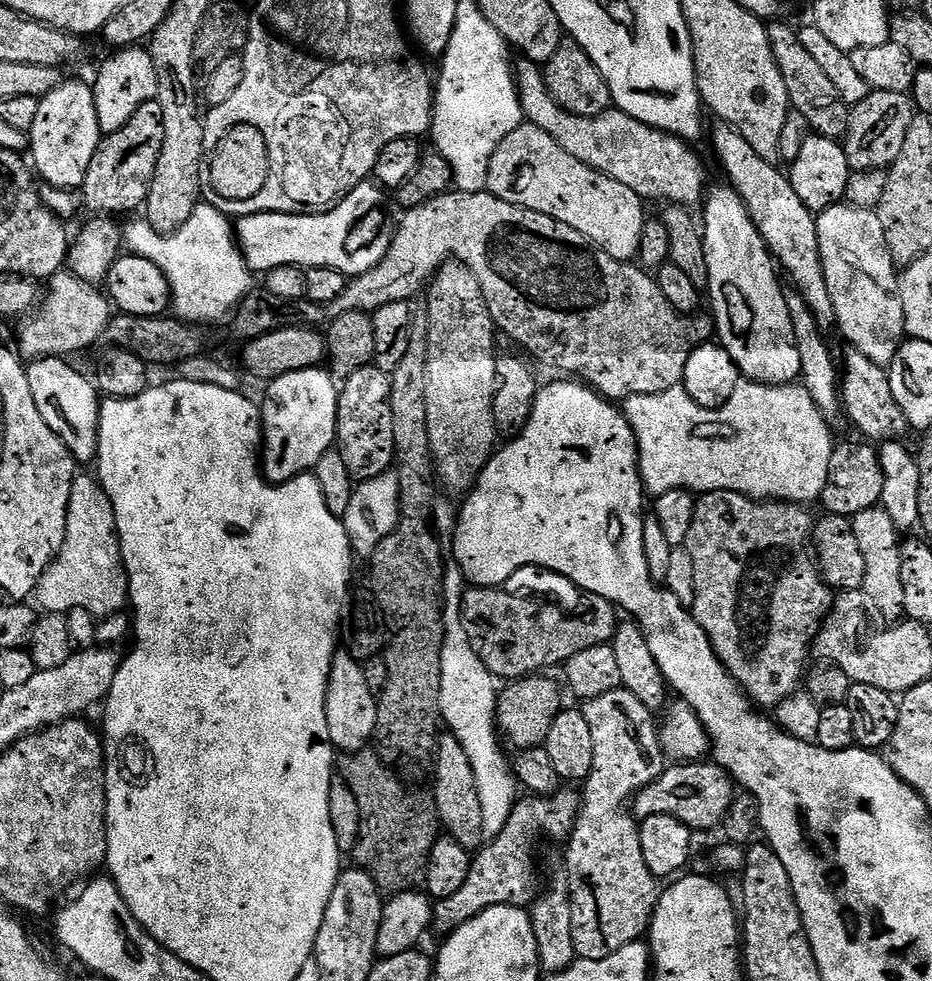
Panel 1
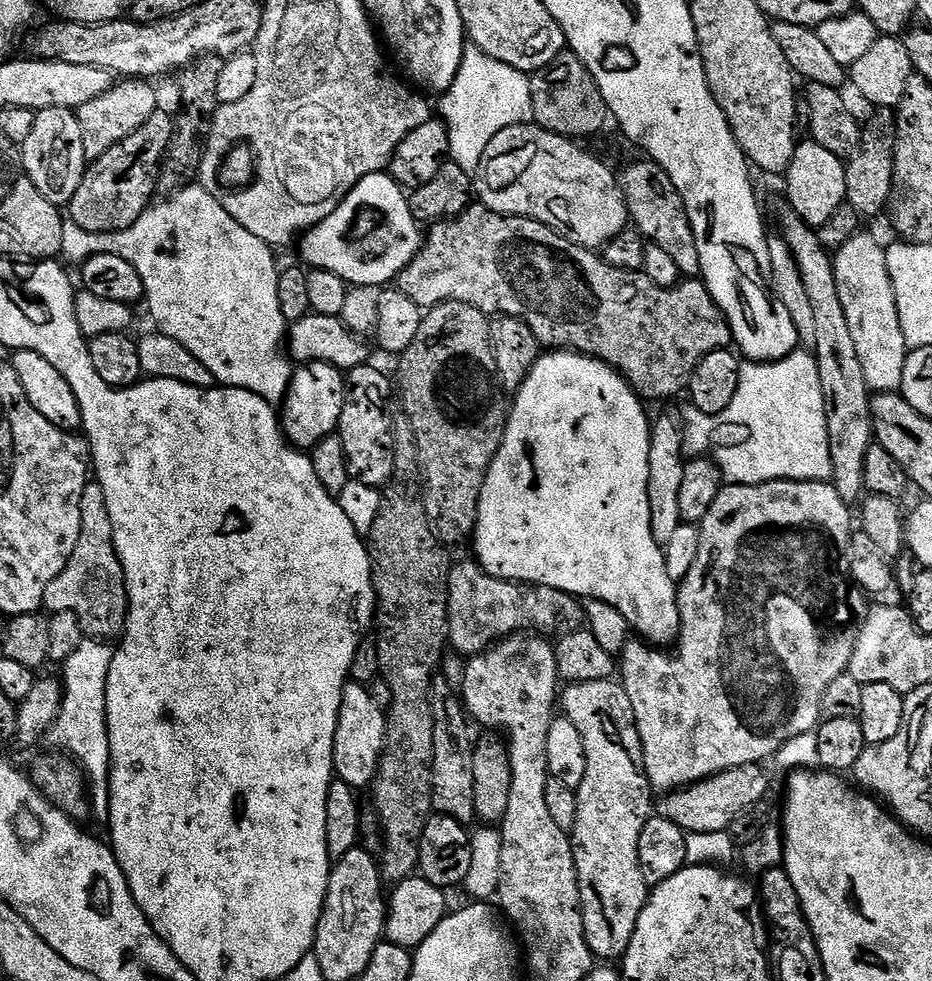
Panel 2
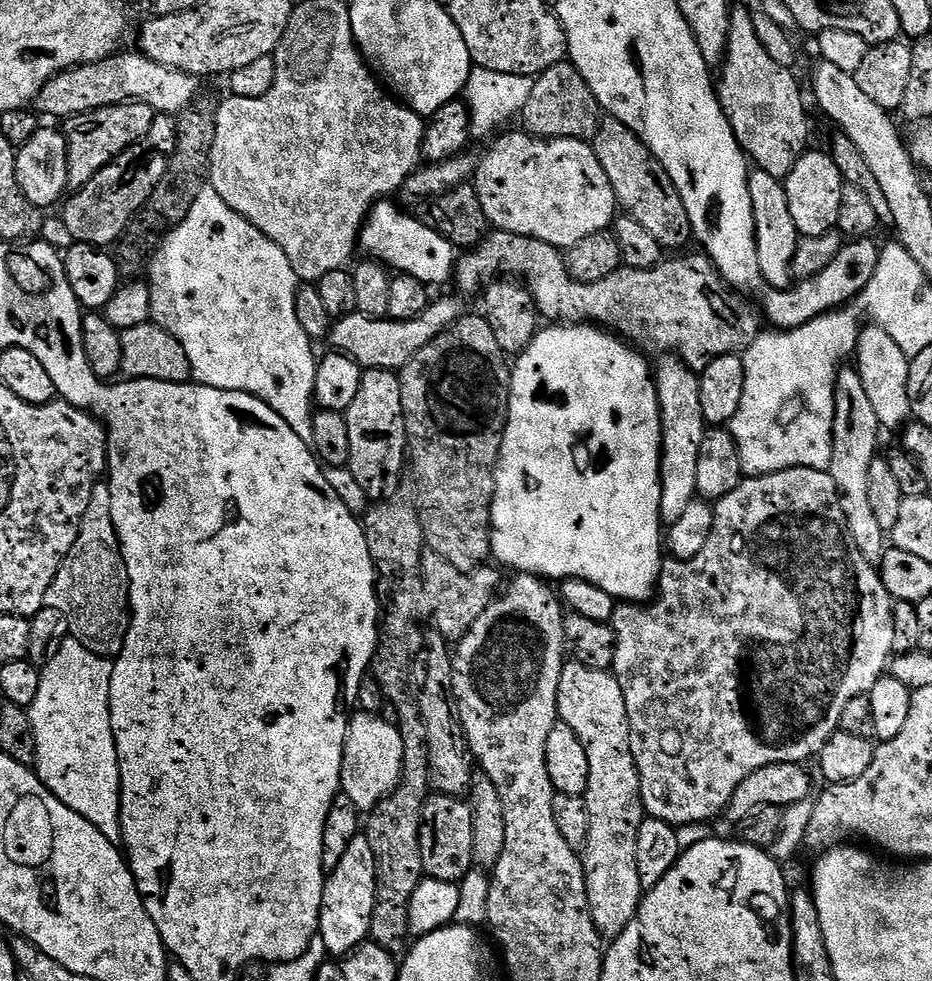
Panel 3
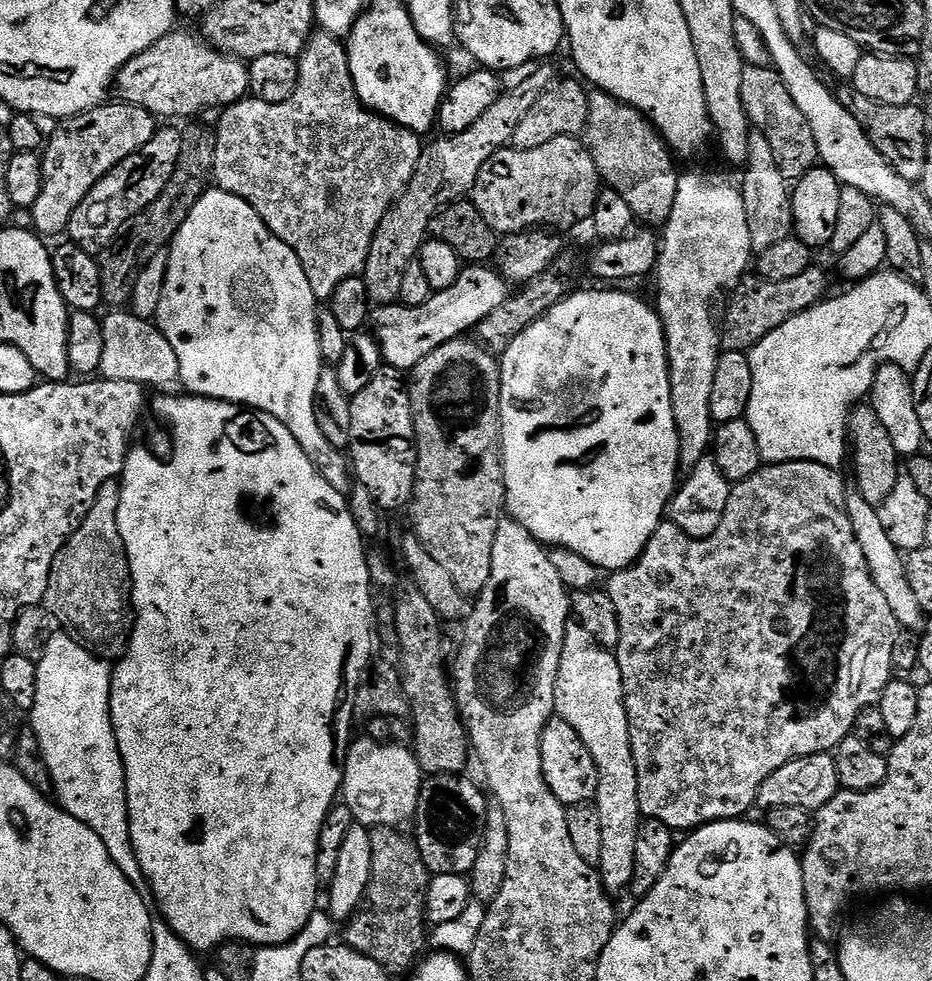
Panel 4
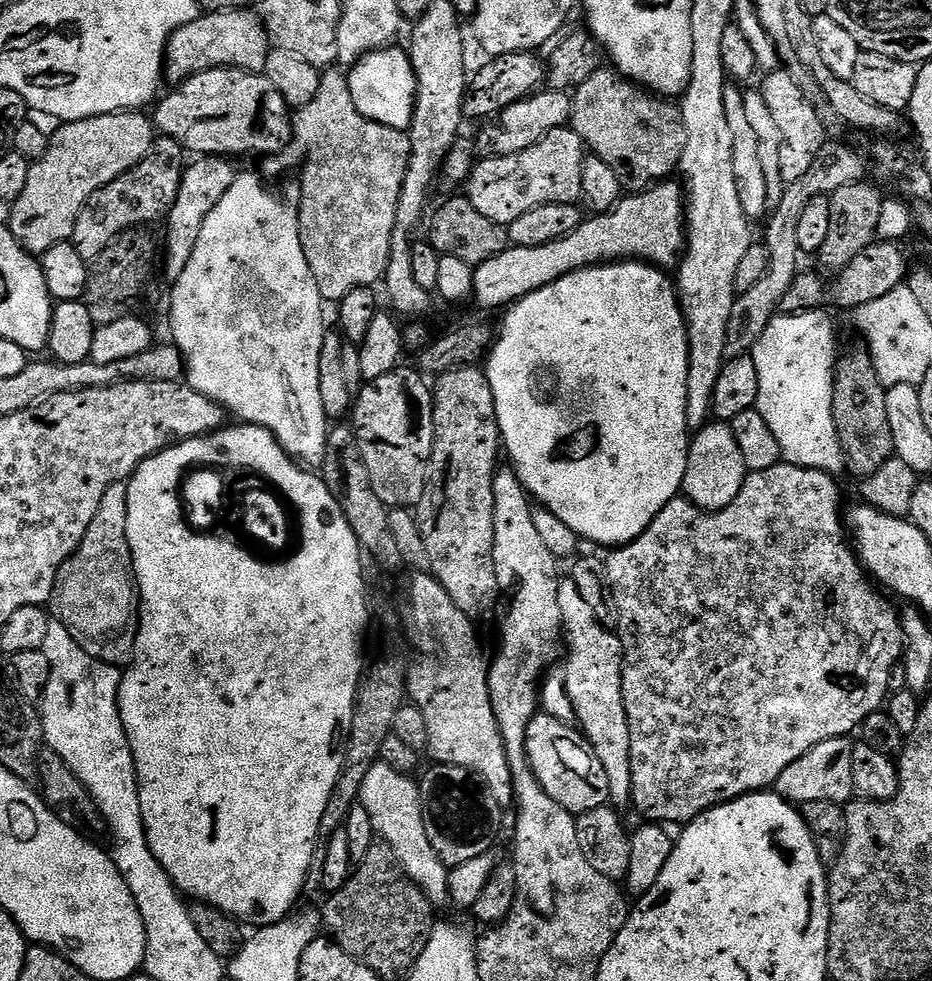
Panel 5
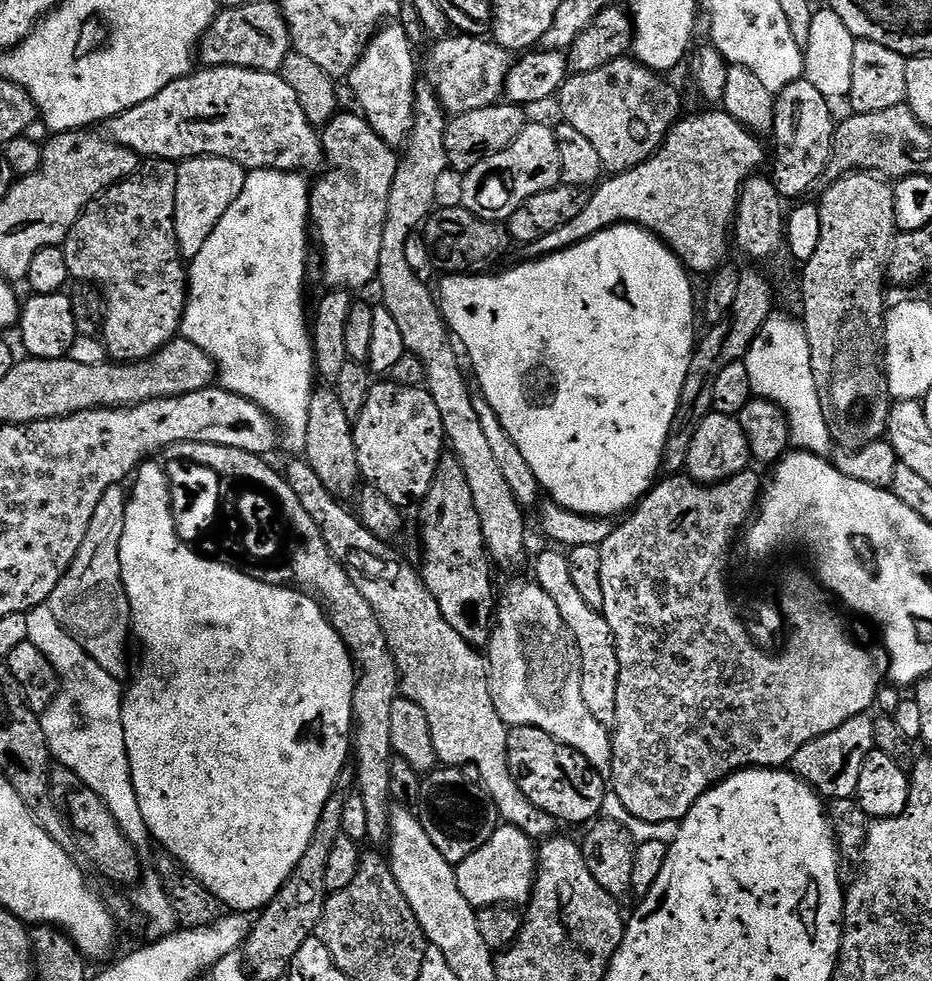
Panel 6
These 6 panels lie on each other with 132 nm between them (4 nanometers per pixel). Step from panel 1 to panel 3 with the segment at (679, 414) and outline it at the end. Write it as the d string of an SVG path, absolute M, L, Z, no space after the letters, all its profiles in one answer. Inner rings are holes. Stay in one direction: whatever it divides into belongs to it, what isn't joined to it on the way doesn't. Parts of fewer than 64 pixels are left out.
M852 308L825 312L797 328L761 331L759 338L742 353L746 370L746 390L742 406L734 414L730 431L748 476L765 476L787 468L813 468L828 471L832 461L832 427L834 426L834 386L842 362L853 355L862 323Z

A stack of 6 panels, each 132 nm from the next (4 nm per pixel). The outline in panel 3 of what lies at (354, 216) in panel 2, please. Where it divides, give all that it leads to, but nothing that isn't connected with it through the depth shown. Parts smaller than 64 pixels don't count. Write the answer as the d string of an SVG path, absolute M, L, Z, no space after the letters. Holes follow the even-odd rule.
M383 198L369 209L368 217L360 231L359 247L362 250L364 248L367 251L365 253L369 257L380 261L393 271L418 278L419 281L426 285L442 284L447 279L449 281L453 277L455 264L458 259L455 245L450 243L448 239L443 238L437 231L431 230L430 227L418 220L415 215L402 212L392 202L389 199Z

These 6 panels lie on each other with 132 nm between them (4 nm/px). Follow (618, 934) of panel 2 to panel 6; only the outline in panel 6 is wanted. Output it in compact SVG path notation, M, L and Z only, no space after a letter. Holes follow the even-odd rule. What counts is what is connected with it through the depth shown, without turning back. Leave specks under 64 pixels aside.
M560 550L552 551L556 552L544 552L537 558L536 573L534 573L535 579L542 586L542 590L546 590L546 594L550 594L550 598L554 598L555 604L558 605L558 614L562 614L562 618L568 624L568 629L572 631L576 639L576 654L578 657L580 685L582 686L582 699L585 700L586 707L590 710L590 714L594 714L594 718L598 718L598 722L602 722L604 728L609 730L615 729L616 695L618 694L616 635L610 630L610 622L606 622L603 611L594 606L590 606L590 602L586 602L586 598L582 598L578 586L574 586L572 563L568 561L567 555Z

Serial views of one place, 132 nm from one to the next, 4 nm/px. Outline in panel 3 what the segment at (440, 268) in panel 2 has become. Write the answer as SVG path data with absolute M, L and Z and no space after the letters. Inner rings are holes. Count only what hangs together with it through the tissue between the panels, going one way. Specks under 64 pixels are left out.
M492 230L475 248L465 251L457 259L454 283L456 282L464 292L479 293L486 282L497 279L501 274L523 281L529 294L534 298L537 313L543 319L544 316L548 319L545 321L577 326L599 326L623 338L631 347L649 357L675 354L697 374L703 372L709 360L744 353L759 338L762 331L762 316L757 305L725 282L719 270L712 265L712 261L703 254L684 256L681 260L668 258L650 270L622 266L614 270L614 274L606 274L606 278L586 282L578 281L569 274L568 261L561 249L529 236Z

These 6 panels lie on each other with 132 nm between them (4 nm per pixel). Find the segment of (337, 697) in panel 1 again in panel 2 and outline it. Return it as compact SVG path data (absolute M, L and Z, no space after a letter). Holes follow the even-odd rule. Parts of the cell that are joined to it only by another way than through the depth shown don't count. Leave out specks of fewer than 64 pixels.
M350 682L344 687L340 717L336 727L336 749L334 750L334 772L339 780L346 782L353 790L361 790L373 783L384 743L388 733L388 717L383 707L376 705L374 697L365 685Z

